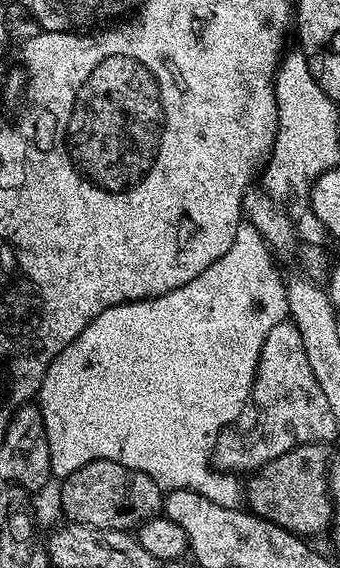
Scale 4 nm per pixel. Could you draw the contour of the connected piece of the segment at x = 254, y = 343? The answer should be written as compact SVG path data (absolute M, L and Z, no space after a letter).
M248 220L240 221L237 236L225 256L205 268L199 276L193 276L189 284L176 290L159 294L156 298L143 298L140 302L124 302L121 306L111 306L103 310L88 322L85 329L70 342L66 348L49 364L39 385L37 405L43 417L45 436L49 444L49 460L51 473L56 479L64 480L77 472L83 465L95 460L111 460L125 468L143 472L151 476L164 491L196 490L201 496L213 500L223 508L240 509L245 502L245 486L238 482L231 472L216 472L213 469L215 444L220 434L248 409L252 401L252 390L255 384L255 370L259 366L261 348L265 344L265 336L288 317L286 283L275 264L274 253L264 237Z

